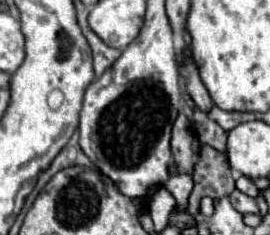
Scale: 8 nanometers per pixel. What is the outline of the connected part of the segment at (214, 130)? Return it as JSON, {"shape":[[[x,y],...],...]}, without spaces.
{"shape":[[[194,110],[194,128],[196,128],[196,138],[200,144],[208,144],[212,148],[216,148],[218,152],[226,150],[226,130],[222,130],[214,120],[210,120],[206,116],[206,112],[202,110]]]}

